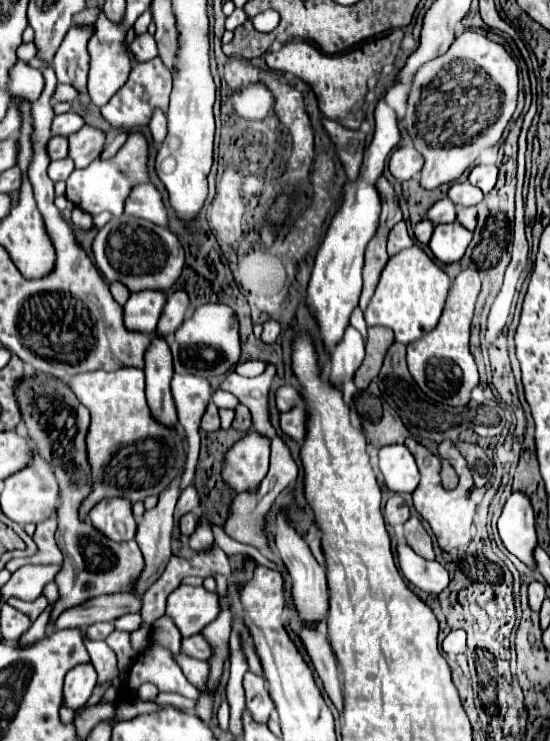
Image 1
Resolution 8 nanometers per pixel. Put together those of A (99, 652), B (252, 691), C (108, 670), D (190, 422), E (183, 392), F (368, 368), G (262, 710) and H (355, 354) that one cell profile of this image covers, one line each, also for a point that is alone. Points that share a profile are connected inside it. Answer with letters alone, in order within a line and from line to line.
A C
B G
D E
F
H

